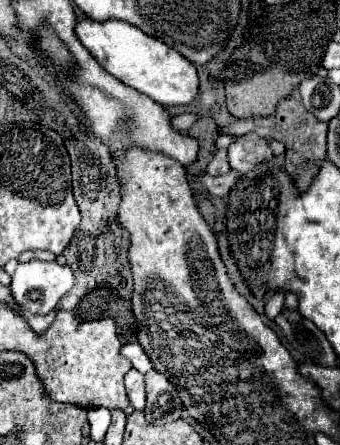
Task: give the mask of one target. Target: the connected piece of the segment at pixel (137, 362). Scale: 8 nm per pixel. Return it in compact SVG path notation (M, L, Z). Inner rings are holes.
M133 342L133 344L123 344L121 354L123 354L123 356L133 364L133 368L139 370L141 374L147 374L147 372L153 368L153 366L151 366L151 360L147 360L143 348L141 348L137 342Z

